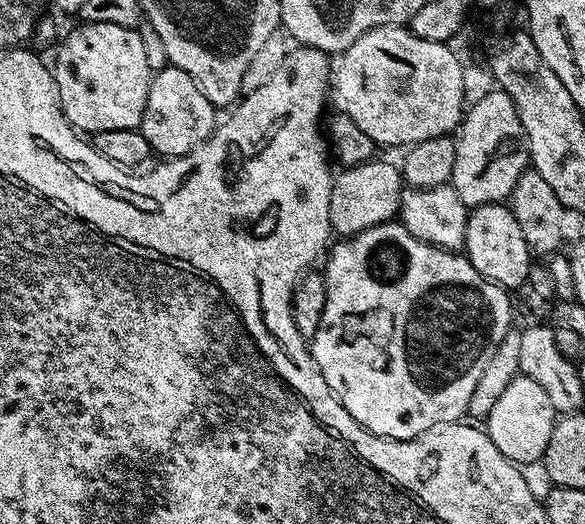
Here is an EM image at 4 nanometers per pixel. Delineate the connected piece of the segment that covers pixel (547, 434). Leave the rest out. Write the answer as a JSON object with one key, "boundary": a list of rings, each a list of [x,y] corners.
{"boundary":[[[518,375],[511,379],[511,383],[507,383],[503,395],[499,395],[495,407],[491,407],[487,418],[487,432],[491,443],[495,443],[499,451],[503,451],[507,460],[526,467],[532,461],[540,462],[544,458],[547,443],[551,443],[554,420],[555,411],[543,387],[539,387],[535,379]]]}

